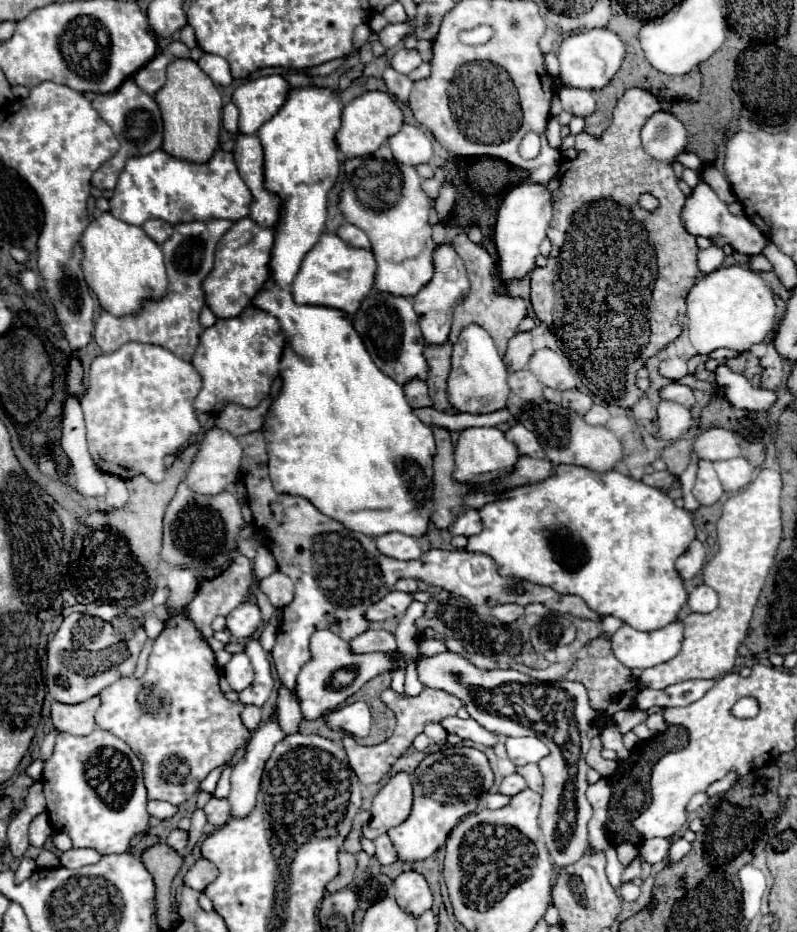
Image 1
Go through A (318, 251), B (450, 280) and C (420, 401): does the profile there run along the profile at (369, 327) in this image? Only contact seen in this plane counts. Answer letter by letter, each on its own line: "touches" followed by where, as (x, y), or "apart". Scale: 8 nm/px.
A: touches (362, 301)
B: touches (418, 319)
C: touches (414, 379)

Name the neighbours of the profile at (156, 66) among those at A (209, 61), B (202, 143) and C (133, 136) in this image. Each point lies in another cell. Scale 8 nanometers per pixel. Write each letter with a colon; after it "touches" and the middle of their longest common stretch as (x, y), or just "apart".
A: apart
B: touches (165, 78)
C: touches (141, 88)

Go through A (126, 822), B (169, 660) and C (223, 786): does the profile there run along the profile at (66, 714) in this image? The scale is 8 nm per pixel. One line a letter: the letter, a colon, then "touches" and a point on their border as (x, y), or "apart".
A: touches (77, 735)
B: touches (96, 711)
C: apart

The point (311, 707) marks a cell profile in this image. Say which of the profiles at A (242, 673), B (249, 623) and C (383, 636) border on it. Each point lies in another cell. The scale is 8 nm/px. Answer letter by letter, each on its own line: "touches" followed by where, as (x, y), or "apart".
A: apart
B: apart
C: touches (370, 651)

